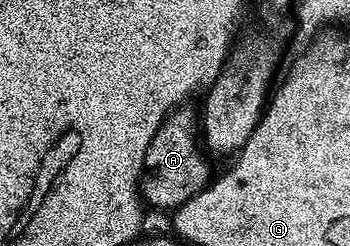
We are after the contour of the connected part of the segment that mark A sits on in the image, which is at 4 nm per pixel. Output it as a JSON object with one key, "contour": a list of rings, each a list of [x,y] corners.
{"contour":[[[190,108],[174,110],[162,121],[156,136],[152,136],[152,144],[148,144],[148,152],[142,161],[140,197],[143,203],[150,205],[151,202],[158,210],[177,210],[194,194],[199,194],[212,180],[211,159],[200,145],[200,130],[196,125],[195,111],[193,114],[186,109]]]}

